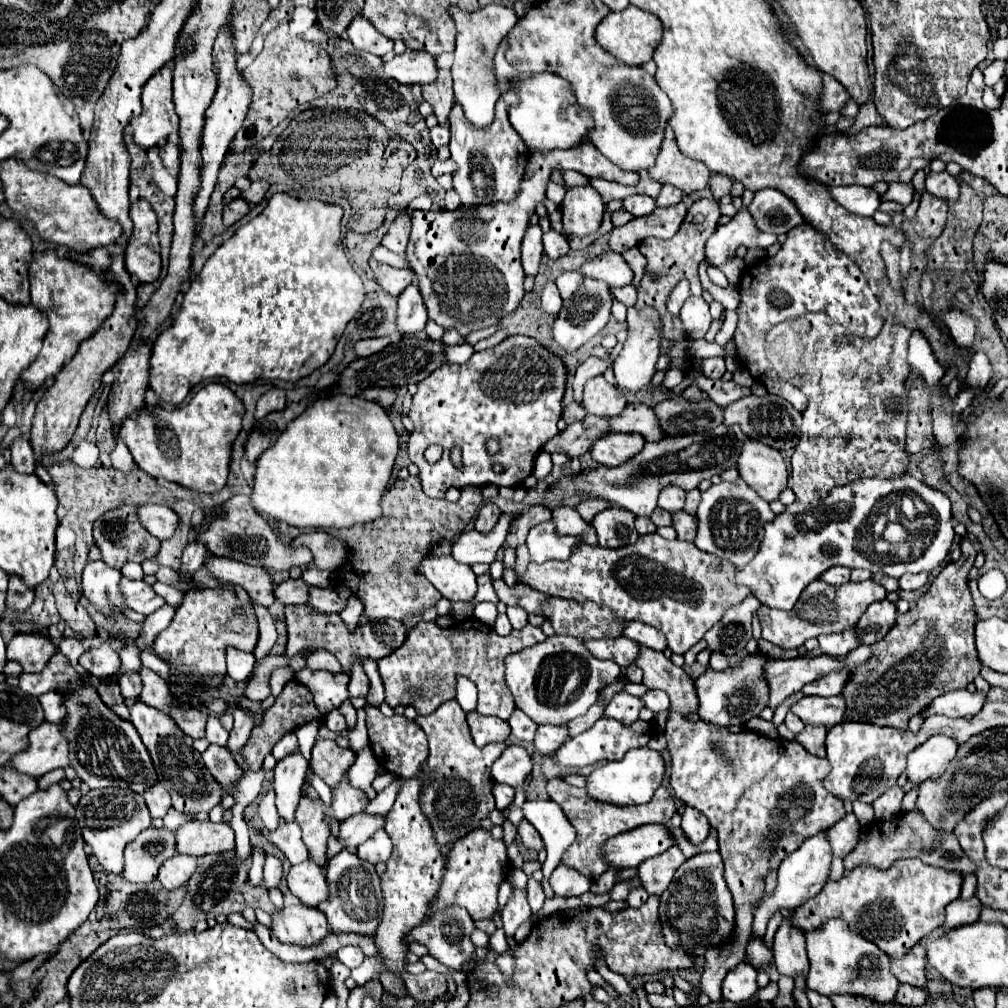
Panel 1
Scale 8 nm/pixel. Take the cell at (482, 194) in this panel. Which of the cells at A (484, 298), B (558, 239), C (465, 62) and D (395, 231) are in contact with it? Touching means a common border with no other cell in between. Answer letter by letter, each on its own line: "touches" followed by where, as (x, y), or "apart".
A: touches (505, 201)
B: apart
C: touches (467, 119)
D: apart

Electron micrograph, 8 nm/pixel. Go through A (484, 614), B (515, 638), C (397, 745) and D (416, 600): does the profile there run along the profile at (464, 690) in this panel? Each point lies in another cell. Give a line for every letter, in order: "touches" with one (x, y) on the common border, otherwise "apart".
A: apart
B: touches (470, 681)
C: apart
D: apart

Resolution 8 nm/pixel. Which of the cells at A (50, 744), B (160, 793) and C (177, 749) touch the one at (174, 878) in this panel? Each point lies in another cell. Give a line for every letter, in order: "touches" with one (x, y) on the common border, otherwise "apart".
A: apart
B: apart
C: apart

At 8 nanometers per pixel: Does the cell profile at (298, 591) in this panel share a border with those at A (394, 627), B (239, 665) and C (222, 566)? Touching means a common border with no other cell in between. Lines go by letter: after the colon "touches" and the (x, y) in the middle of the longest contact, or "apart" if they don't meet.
A: touches (294, 604)
B: apart
C: touches (274, 594)

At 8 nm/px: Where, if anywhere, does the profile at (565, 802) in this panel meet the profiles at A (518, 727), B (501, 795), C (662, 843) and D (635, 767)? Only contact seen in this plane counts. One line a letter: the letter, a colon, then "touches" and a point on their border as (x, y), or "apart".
A: apart
B: apart
C: touches (624, 832)
D: touches (617, 805)

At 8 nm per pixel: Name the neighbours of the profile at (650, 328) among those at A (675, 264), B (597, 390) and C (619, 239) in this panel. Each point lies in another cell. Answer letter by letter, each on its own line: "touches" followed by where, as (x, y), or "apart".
A: touches (657, 314)
B: touches (620, 388)
C: apart

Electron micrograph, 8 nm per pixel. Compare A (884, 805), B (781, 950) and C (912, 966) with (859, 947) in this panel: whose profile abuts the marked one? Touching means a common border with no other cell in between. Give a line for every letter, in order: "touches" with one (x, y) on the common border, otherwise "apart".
A: apart
B: touches (806, 953)
C: touches (892, 972)

